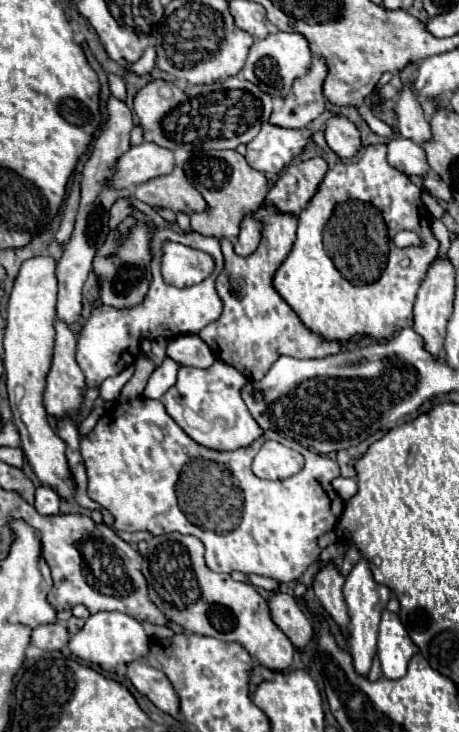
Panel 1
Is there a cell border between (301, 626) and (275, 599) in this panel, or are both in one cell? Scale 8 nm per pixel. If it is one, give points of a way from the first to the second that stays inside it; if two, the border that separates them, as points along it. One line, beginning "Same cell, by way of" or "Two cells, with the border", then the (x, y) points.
Same cell, by way of (293, 607)

